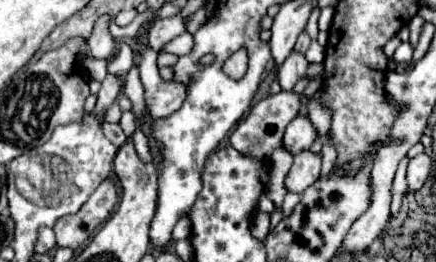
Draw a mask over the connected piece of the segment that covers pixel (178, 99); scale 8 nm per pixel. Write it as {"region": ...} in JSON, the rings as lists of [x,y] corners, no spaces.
{"region":[[[145,47],[139,69],[141,69],[143,87],[145,87],[145,101],[147,101],[149,117],[165,119],[183,105],[187,91],[183,87],[177,87],[175,81],[161,79],[155,59],[157,59],[157,51],[153,51],[151,47]]]}

